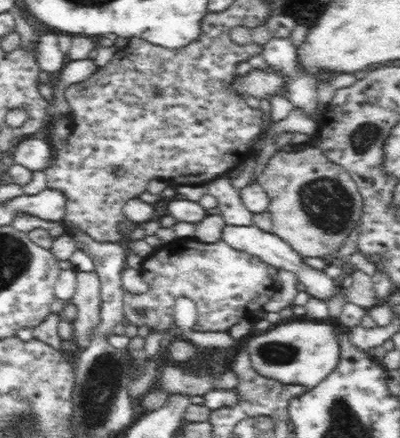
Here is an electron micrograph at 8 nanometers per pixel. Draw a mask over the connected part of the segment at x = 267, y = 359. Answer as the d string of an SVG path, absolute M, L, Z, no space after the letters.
M302 316L283 320L281 325L274 325L264 334L253 336L246 343L246 351L251 361L251 368L258 375L273 379L282 384L316 387L340 363L340 342L338 335L342 329L330 325L330 321L316 321Z

